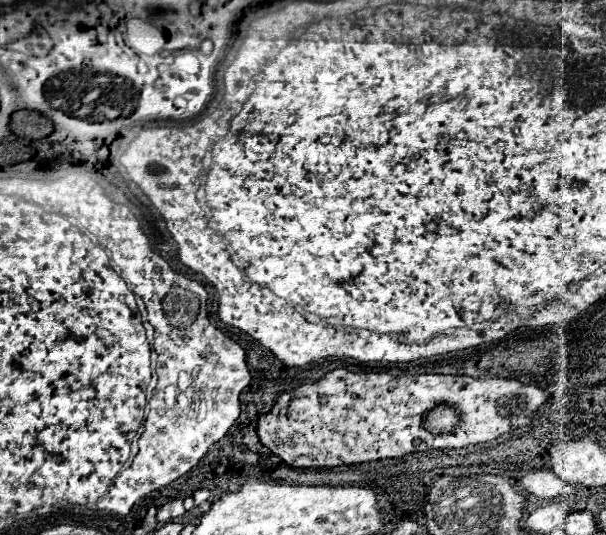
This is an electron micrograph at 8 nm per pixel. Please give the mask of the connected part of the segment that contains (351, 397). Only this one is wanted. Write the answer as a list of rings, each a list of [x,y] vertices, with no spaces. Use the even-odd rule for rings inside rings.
[[[336,368],[312,384],[302,384],[276,396],[270,412],[256,424],[260,442],[280,456],[292,468],[334,468],[382,458],[400,458],[416,450],[466,448],[492,442],[510,428],[528,426],[534,412],[548,400],[538,386],[522,384],[514,378],[472,378],[472,376],[390,376],[390,374],[354,374]],[[438,402],[454,404],[464,416],[454,434],[434,436],[422,430],[422,414]],[[510,412],[510,426],[504,422]]]

